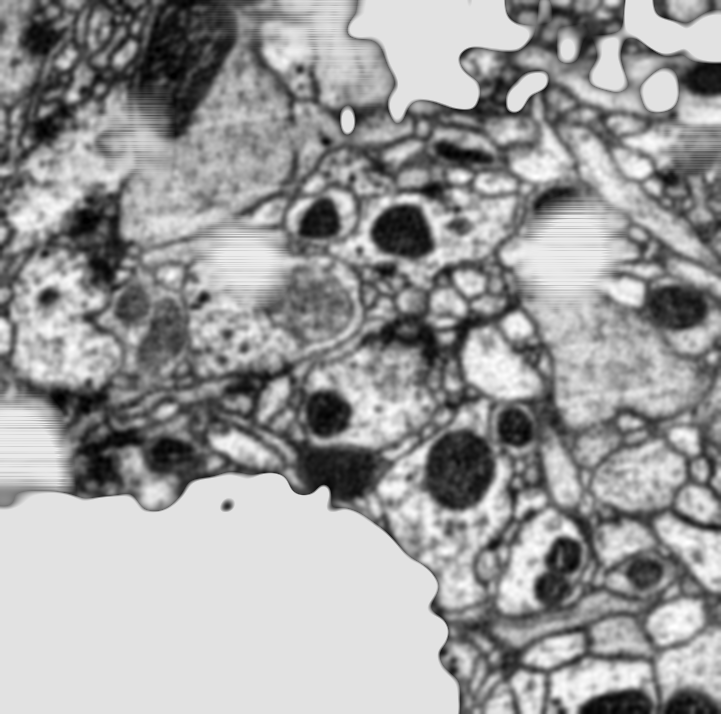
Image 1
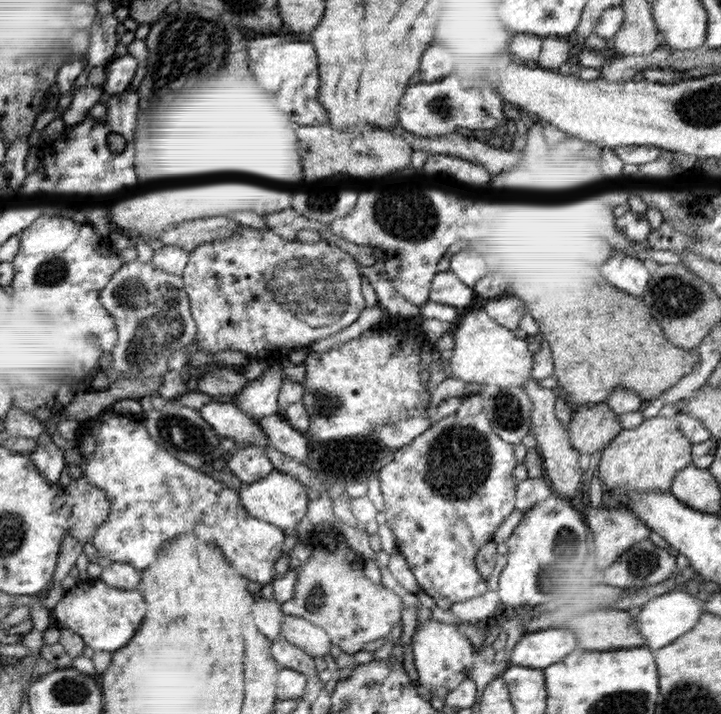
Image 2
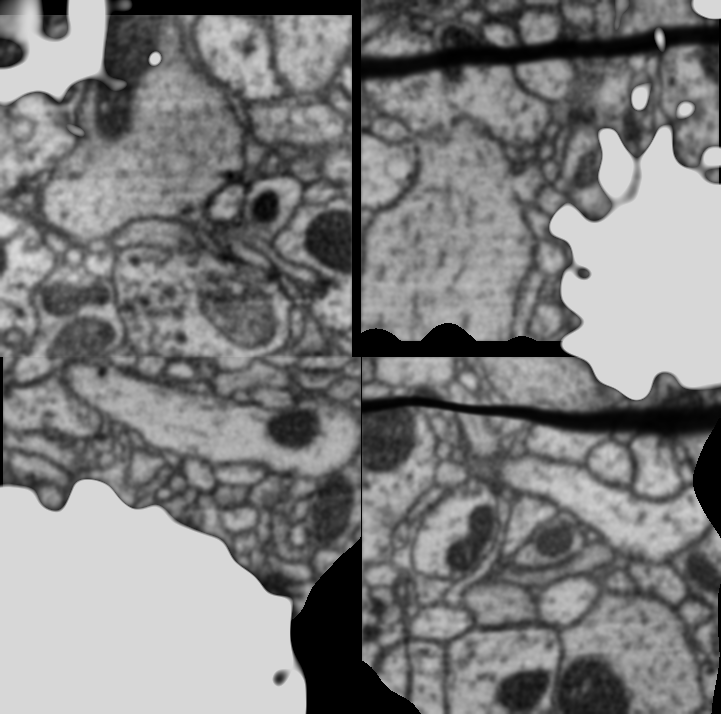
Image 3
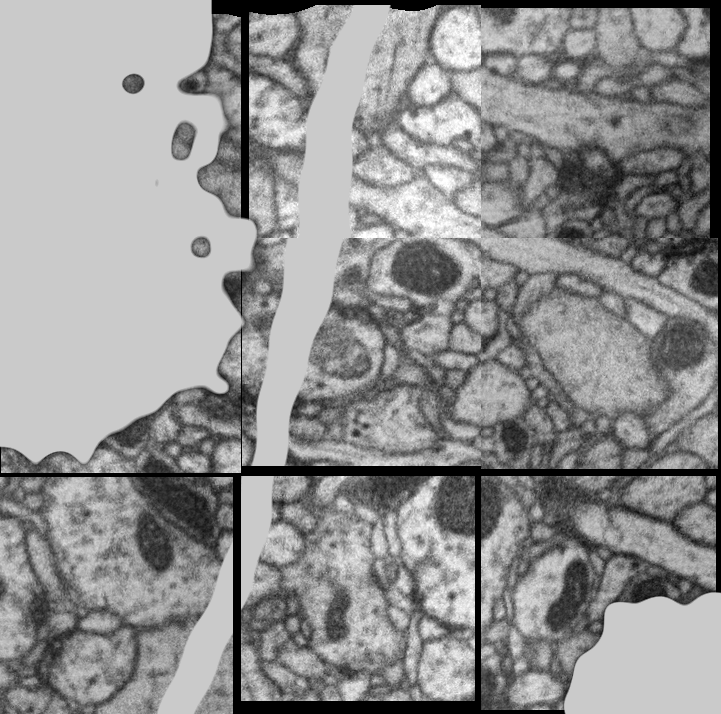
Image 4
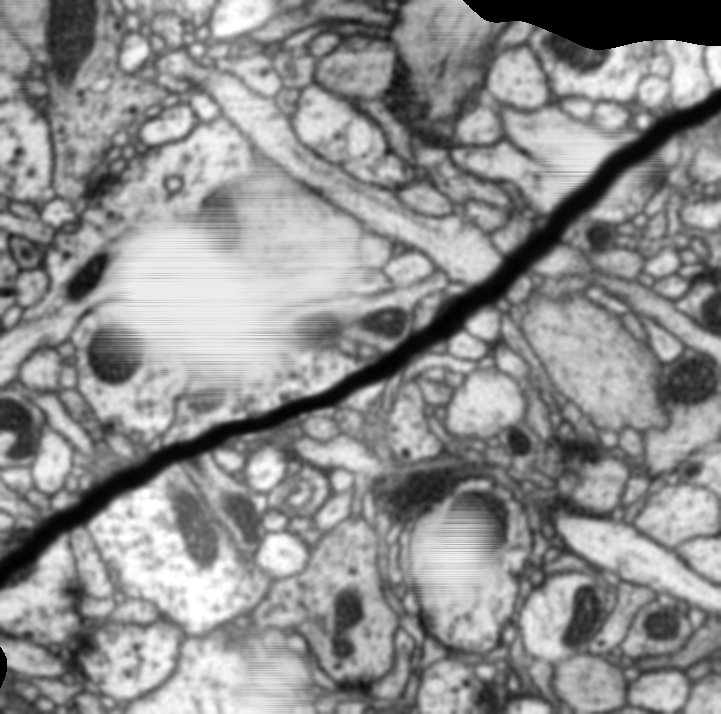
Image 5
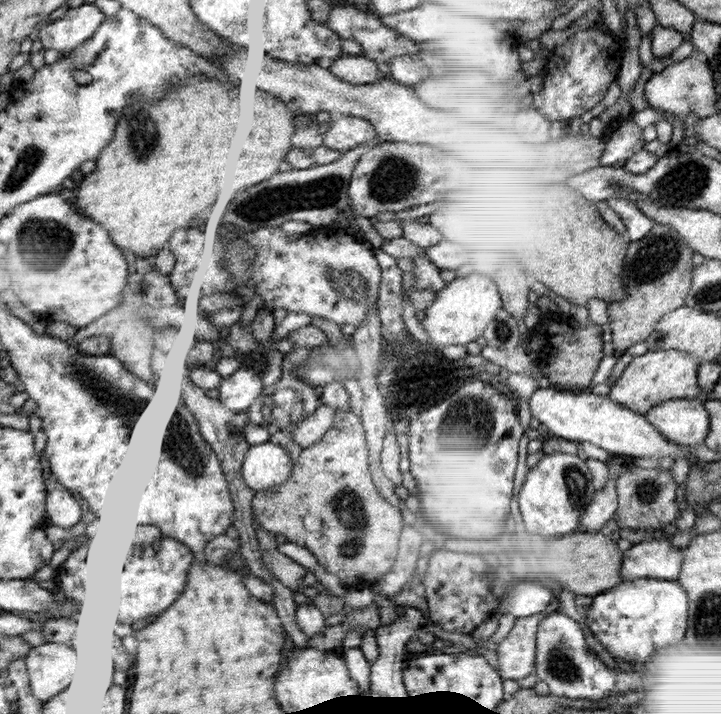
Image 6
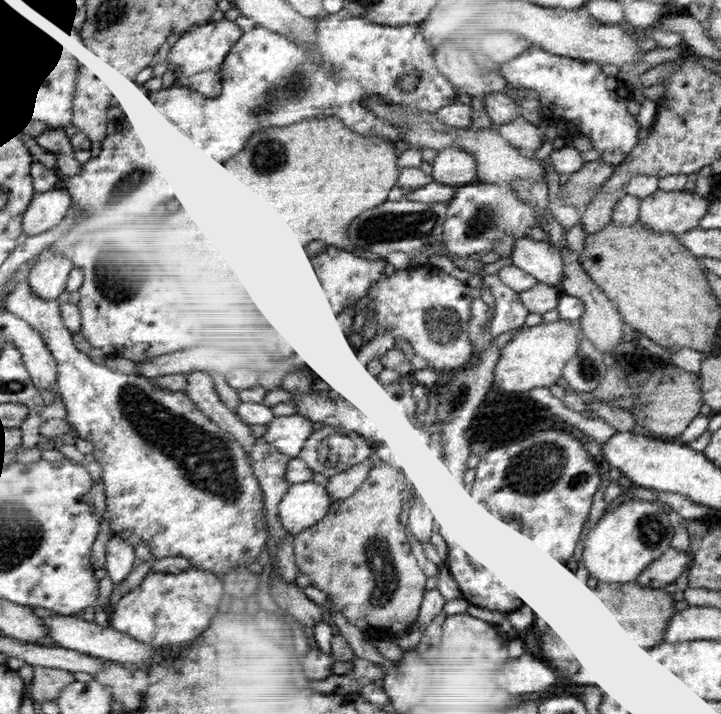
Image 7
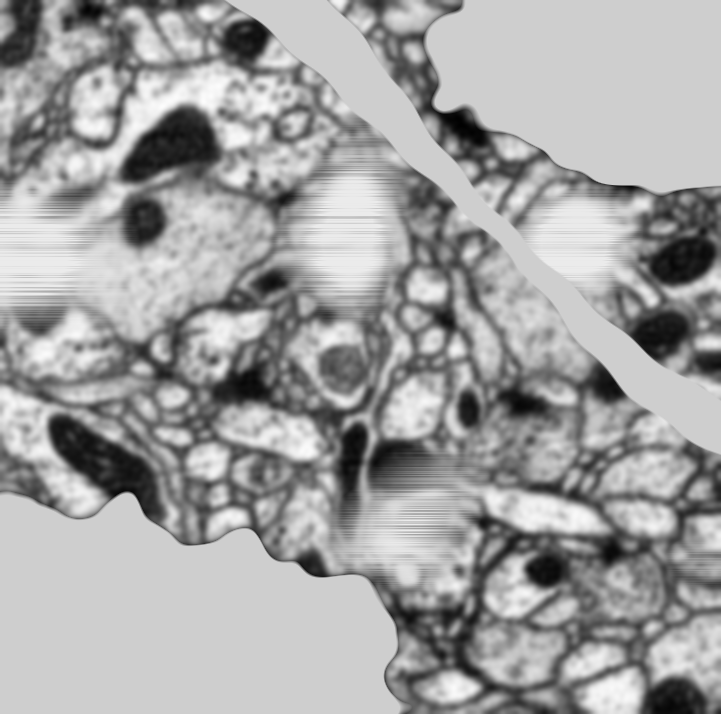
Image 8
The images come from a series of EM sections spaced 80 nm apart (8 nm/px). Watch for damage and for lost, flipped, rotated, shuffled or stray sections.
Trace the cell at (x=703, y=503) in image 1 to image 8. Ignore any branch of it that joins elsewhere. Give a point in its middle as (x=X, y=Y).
(x=641, y=518)

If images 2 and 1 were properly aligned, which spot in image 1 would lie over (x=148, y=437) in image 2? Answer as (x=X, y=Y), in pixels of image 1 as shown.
(x=149, y=455)

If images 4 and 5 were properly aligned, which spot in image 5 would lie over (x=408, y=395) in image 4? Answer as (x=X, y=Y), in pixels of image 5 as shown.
(x=412, y=399)

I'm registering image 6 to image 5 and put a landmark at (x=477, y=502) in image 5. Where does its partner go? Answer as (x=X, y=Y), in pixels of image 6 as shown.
(x=470, y=399)

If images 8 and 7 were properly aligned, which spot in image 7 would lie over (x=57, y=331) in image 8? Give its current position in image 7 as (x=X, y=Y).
(x=135, y=299)

